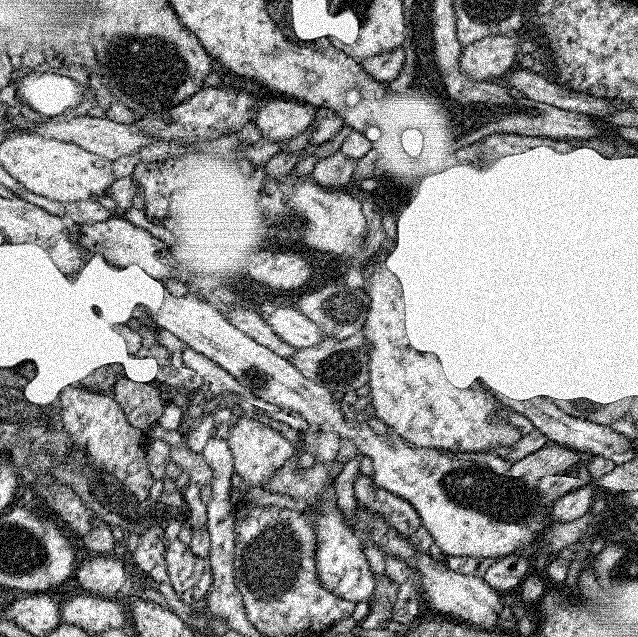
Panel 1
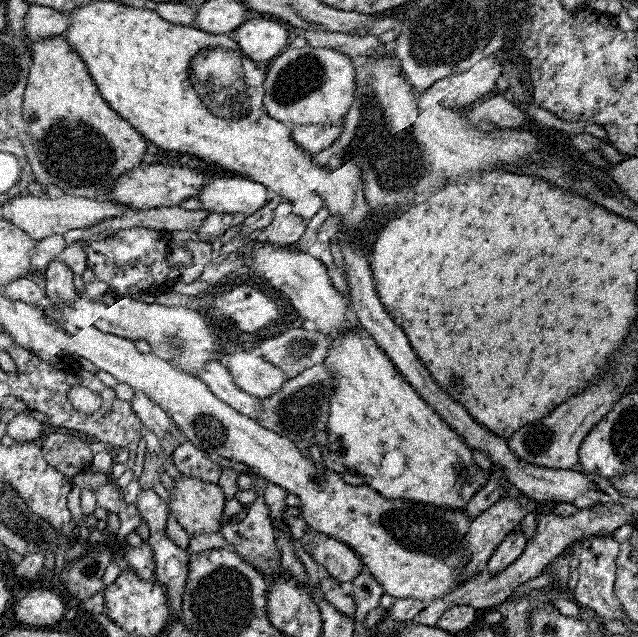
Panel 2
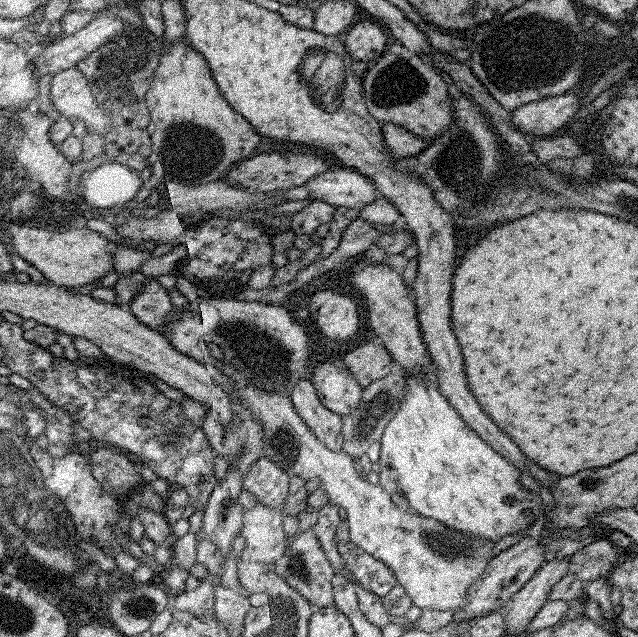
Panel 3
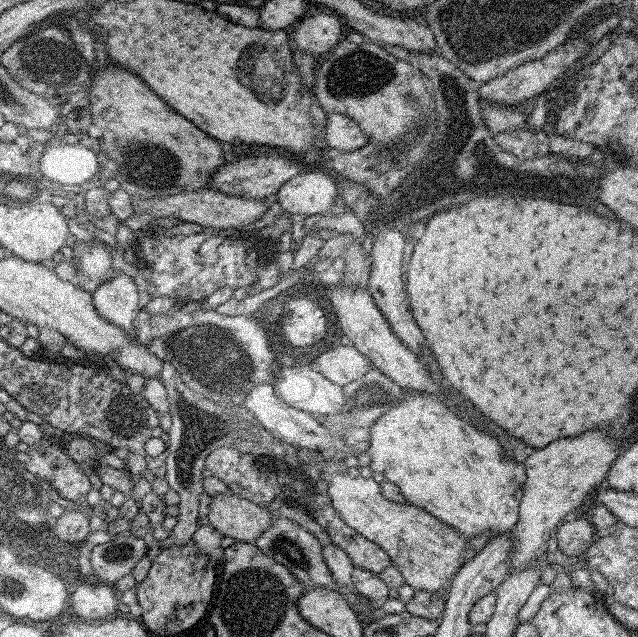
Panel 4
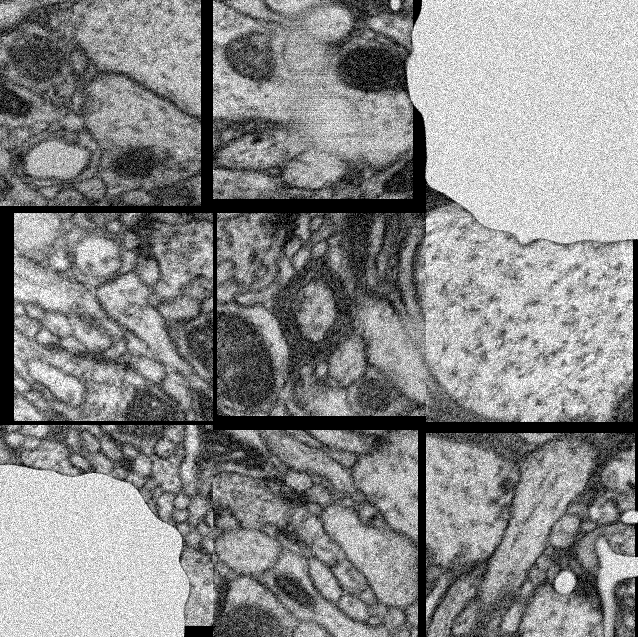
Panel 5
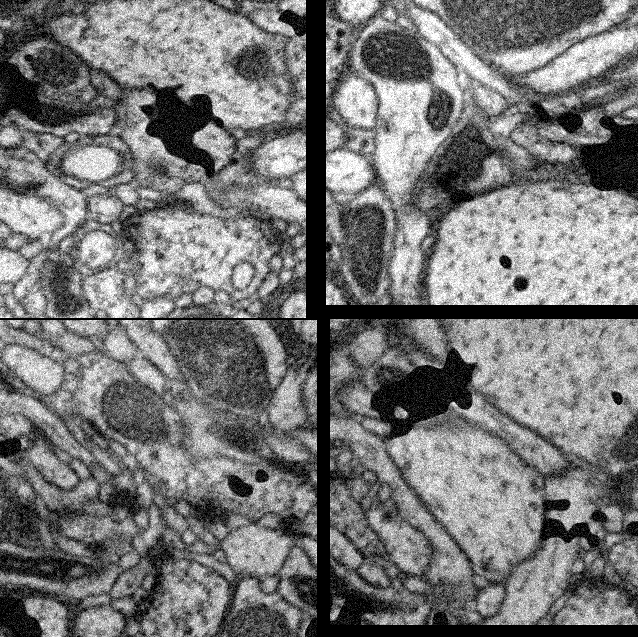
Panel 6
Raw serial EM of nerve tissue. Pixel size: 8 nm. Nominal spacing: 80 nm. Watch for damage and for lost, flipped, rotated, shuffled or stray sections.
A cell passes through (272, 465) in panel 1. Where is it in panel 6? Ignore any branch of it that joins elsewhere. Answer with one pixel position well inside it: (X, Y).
(256, 552)

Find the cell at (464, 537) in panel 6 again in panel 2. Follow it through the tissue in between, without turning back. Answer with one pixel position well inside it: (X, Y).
(384, 427)

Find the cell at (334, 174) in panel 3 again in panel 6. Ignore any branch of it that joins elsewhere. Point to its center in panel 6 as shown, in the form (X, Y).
(341, 171)

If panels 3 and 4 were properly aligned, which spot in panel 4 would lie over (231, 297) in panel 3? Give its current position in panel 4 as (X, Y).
(193, 308)

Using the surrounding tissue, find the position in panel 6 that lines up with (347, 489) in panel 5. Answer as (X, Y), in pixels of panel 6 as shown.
(367, 455)

